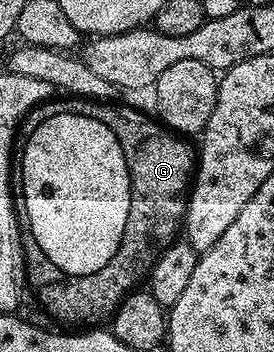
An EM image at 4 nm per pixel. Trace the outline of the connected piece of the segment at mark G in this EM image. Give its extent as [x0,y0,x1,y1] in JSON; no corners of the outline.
[18,97,197,329]

